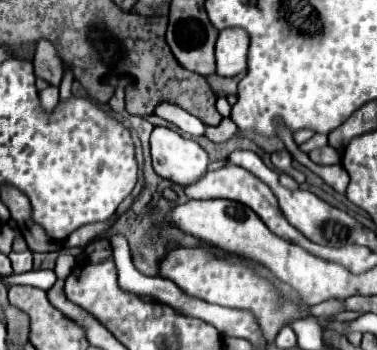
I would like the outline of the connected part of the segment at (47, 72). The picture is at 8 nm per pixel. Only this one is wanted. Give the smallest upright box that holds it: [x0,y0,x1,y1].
[33,39,63,85]

